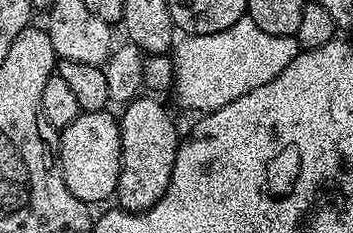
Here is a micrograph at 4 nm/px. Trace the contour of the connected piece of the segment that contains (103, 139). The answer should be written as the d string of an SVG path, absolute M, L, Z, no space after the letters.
M108 109L83 112L59 134L59 165L61 175L79 200L87 204L105 202L114 197L121 171L121 123L109 115Z

